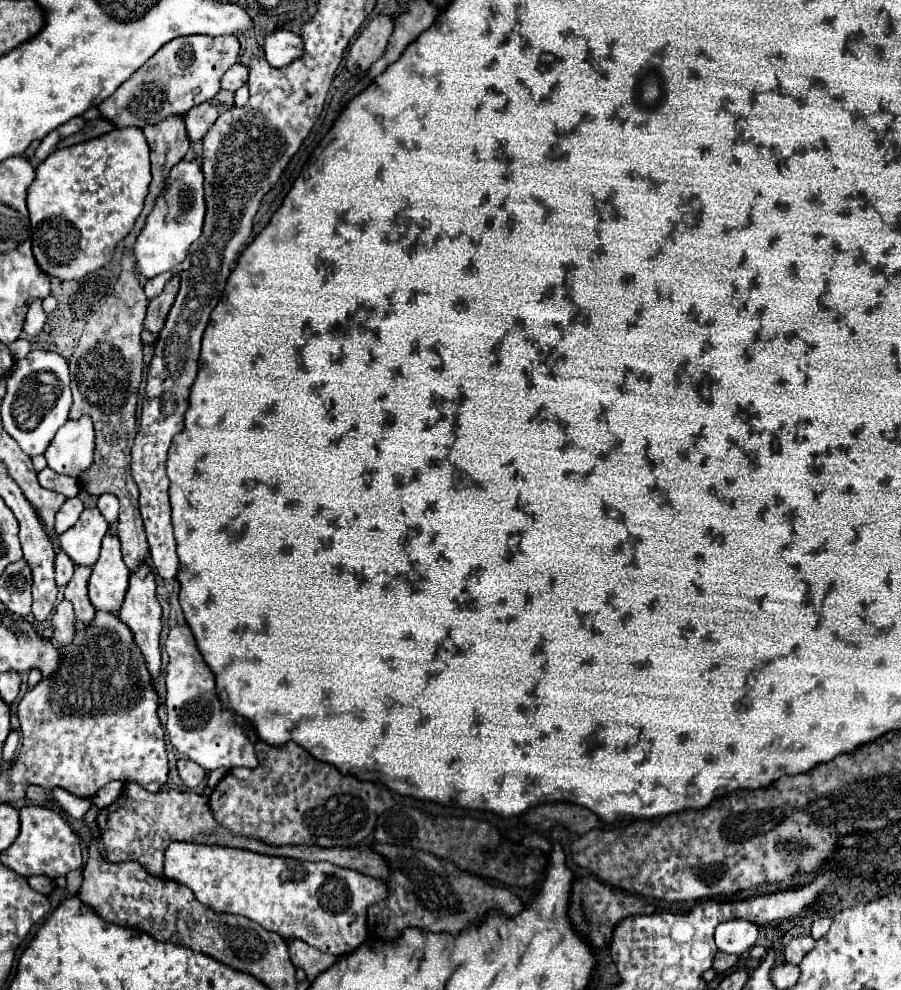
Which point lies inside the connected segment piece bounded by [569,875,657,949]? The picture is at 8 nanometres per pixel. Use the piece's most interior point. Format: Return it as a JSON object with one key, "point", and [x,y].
{"point":[595,909]}

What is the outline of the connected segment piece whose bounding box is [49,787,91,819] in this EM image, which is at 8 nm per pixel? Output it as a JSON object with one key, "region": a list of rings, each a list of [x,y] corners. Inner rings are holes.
{"region":[[[53,787],[49,793],[51,793],[51,799],[57,801],[61,805],[61,809],[67,815],[71,815],[73,819],[81,819],[85,815],[85,811],[91,807],[91,801],[83,801],[83,799],[71,795],[69,791],[61,789],[61,787]]]}

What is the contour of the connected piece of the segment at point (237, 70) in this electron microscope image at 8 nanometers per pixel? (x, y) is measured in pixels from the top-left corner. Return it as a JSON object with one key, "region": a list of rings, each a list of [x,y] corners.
{"region":[[[235,63],[233,67],[227,69],[227,73],[221,79],[221,89],[229,89],[229,91],[237,91],[241,85],[247,83],[249,77],[249,69],[243,63]]]}

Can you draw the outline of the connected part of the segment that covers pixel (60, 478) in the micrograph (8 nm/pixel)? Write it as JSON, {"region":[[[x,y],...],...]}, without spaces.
{"region":[[[45,467],[41,473],[39,473],[39,483],[47,489],[53,489],[53,491],[59,491],[63,493],[65,497],[75,497],[79,493],[79,483],[73,479],[73,477],[67,477],[67,475],[61,475],[61,473],[55,473],[53,469]]]}

